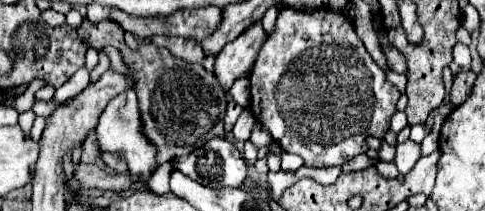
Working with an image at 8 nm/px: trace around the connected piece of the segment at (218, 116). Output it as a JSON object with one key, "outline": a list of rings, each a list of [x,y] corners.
{"outline":[[[87,19],[79,27],[79,37],[87,47],[95,49],[95,43],[109,43],[119,49],[123,63],[127,65],[127,75],[131,77],[131,87],[137,91],[141,131],[157,147],[157,165],[183,157],[205,145],[213,137],[225,137],[223,117],[227,109],[227,93],[213,73],[207,73],[203,65],[193,65],[183,59],[173,57],[167,49],[137,49],[131,51],[123,41],[123,31],[113,21],[105,19],[91,25]]]}

